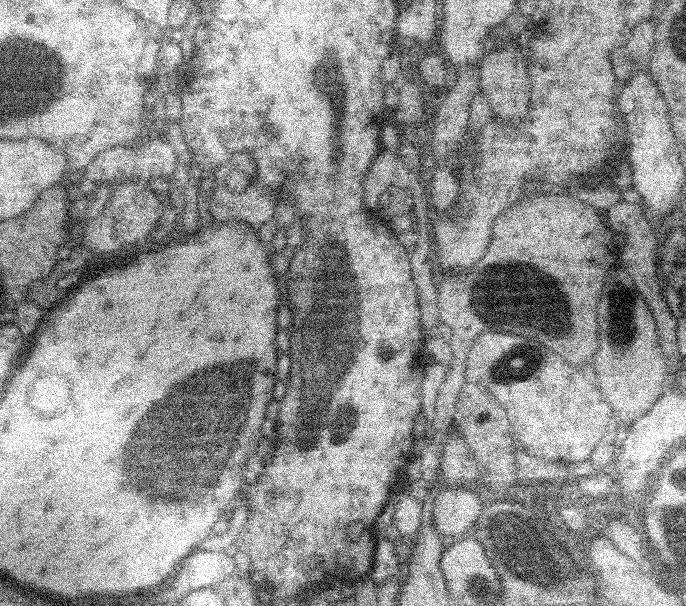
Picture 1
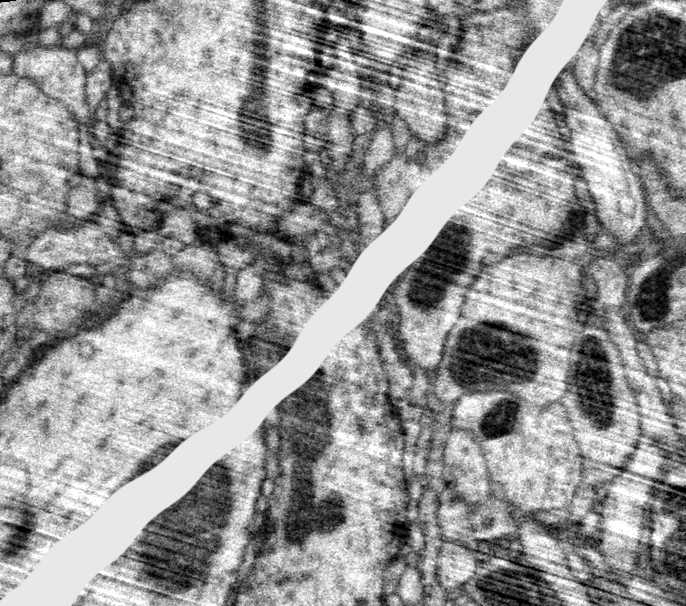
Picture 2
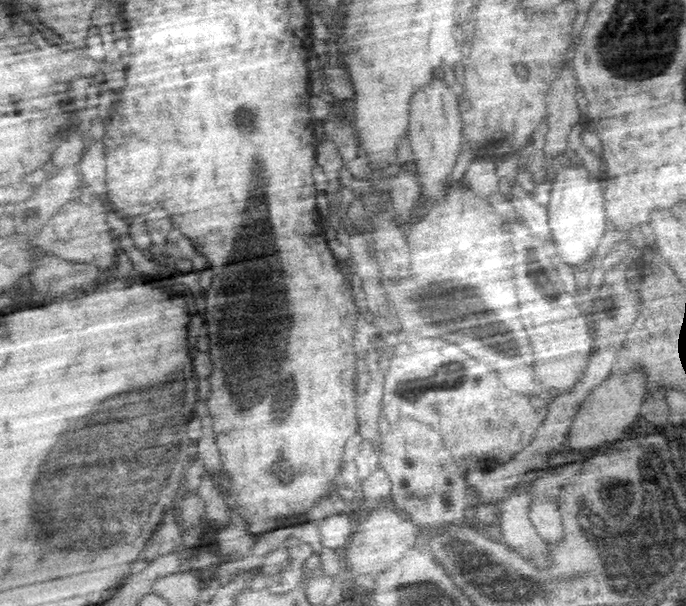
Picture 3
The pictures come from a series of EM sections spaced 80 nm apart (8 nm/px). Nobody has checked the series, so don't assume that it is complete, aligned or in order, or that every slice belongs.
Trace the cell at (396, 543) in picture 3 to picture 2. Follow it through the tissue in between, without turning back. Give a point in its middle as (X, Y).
(457, 566)

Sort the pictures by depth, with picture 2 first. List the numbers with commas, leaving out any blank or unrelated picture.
2, 1, 3

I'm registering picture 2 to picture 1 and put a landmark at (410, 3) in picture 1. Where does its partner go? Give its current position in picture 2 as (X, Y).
(327, 56)

